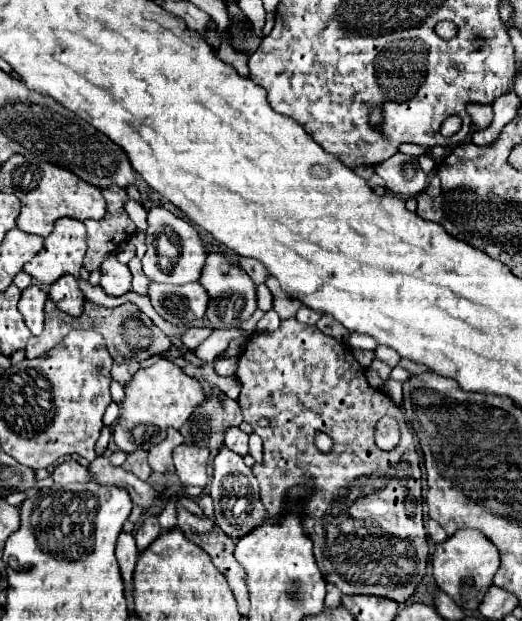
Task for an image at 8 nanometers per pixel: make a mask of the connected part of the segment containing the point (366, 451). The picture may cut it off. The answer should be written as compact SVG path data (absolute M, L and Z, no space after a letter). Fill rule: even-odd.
M287 319L287 321L281 321L281 327L273 333L259 333L259 335L253 335L253 339L247 343L245 351L239 355L239 367L237 367L237 379L241 383L241 395L239 395L239 405L243 409L243 419L253 425L253 431L263 439L263 461L261 463L255 463L251 467L253 475L257 477L259 481L259 497L267 509L267 515L269 519L279 519L283 509L285 509L285 495L287 495L287 489L295 487L295 485L303 485L309 477L315 479L315 485L313 485L313 493L309 495L309 499L305 501L305 507L303 507L303 527L305 527L305 533L313 539L313 553L315 553L315 559L317 559L317 567L321 569L323 577L329 581L329 583L335 583L339 587L339 591L343 591L345 595L377 595L377 597L387 597L387 599L393 599L397 603L403 603L407 601L415 587L419 585L419 581L423 579L425 575L425 569L427 569L427 557L429 557L429 543L427 543L427 535L425 535L425 529L423 529L423 499L421 499L421 469L419 469L419 441L417 441L417 435L413 431L413 427L405 421L405 415L403 411L393 405L393 401L383 393L383 391L377 391L377 389L371 389L369 383L367 383L367 377L365 377L365 367L361 367L357 363L357 359L353 357L353 351L339 339L335 337L329 337L325 333L321 333L315 325L303 325L299 323L297 319ZM261 417L269 417L271 419L271 425L269 427L259 427L257 421ZM381 417L395 417L399 427L401 427L401 441L395 449L391 451L383 451L375 445L375 425ZM315 431L323 431L327 433L329 437L333 437L333 451L331 453L321 453L315 443L313 443L313 437L315 437Z

